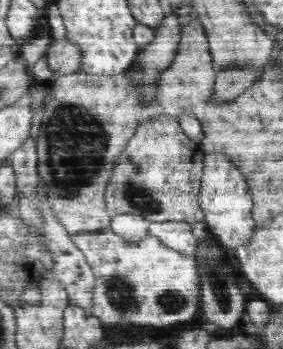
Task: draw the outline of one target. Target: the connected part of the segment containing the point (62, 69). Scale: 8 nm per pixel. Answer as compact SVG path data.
M67 36L62 40L55 40L44 57L61 75L82 71L84 51L77 42Z

